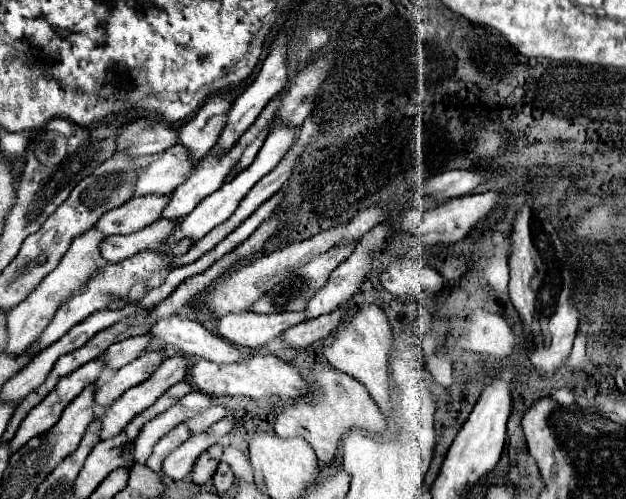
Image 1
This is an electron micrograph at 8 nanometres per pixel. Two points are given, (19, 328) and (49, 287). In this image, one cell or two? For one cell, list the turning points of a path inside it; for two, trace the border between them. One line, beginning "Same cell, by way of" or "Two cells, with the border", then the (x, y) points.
Same cell, by way of (19, 322)

